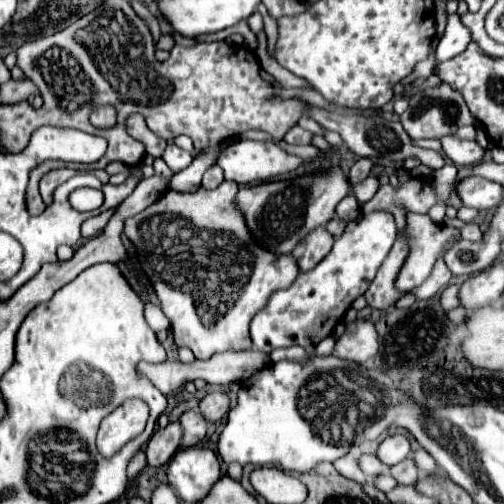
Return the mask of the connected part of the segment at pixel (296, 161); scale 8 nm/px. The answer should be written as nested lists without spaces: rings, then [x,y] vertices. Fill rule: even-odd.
[[[248,139],[232,142],[232,145],[228,145],[218,157],[218,165],[224,169],[224,179],[236,181],[240,185],[246,185],[252,181],[270,181],[278,175],[298,169],[302,163],[304,163],[302,157],[286,153],[280,145],[272,141],[248,141]]]

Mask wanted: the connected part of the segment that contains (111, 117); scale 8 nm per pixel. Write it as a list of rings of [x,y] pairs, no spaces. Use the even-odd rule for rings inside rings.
[[[106,105],[106,107],[100,107],[100,109],[94,109],[92,115],[90,115],[90,121],[96,125],[96,127],[110,127],[116,123],[116,111],[114,107]]]

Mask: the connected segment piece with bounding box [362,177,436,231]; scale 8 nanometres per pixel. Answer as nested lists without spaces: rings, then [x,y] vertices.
[[[412,179],[408,183],[400,183],[398,191],[390,185],[384,185],[378,189],[378,193],[364,205],[364,213],[370,213],[374,209],[386,209],[396,217],[398,231],[404,229],[406,223],[406,211],[414,213],[428,213],[428,209],[436,203],[434,187],[430,179]]]

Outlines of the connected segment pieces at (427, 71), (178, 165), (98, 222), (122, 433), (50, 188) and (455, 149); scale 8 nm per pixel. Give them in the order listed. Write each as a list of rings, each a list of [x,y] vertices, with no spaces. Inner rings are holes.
[[[434,39],[434,41],[432,41],[432,51],[430,51],[430,57],[428,57],[428,59],[426,59],[425,61],[418,63],[412,74],[401,81],[401,84],[403,86],[411,83],[412,81],[418,78],[427,79],[428,77],[430,77],[430,75],[433,74],[433,69],[436,60],[435,51],[438,43],[439,43],[439,39]]]
[[[168,143],[168,147],[166,147],[162,159],[166,161],[166,165],[168,165],[172,171],[178,173],[178,171],[182,171],[184,167],[188,167],[194,157],[192,157],[192,153],[188,153],[188,151],[176,147],[174,143]]]
[[[110,209],[110,211],[102,211],[102,213],[100,213],[100,215],[96,215],[96,217],[90,217],[90,219],[86,219],[86,221],[82,223],[82,229],[80,229],[82,237],[89,240],[94,238],[94,235],[102,233],[102,229],[106,227],[106,223],[108,223],[108,217],[110,217],[112,213],[114,213],[114,211]]]
[[[130,399],[112,411],[100,425],[98,451],[112,457],[128,441],[140,434],[148,419],[148,407],[140,399]],[[116,439],[116,441],[114,441]]]
[[[52,169],[48,171],[46,175],[42,175],[40,179],[40,193],[42,193],[42,199],[46,205],[50,205],[52,201],[52,193],[58,185],[62,185],[64,181],[68,181],[70,177],[74,177],[74,169]]]
[[[454,135],[440,139],[444,155],[456,165],[456,167],[474,167],[482,163],[486,149],[480,147],[476,141],[462,141]]]

